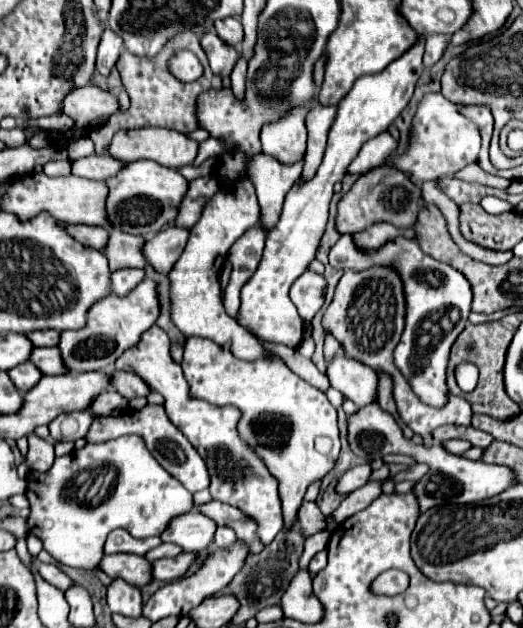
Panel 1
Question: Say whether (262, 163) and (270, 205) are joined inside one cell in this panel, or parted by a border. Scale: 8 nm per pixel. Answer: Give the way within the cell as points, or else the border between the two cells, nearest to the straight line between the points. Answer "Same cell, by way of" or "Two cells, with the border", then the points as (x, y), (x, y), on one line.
Same cell, by way of (263, 184)

